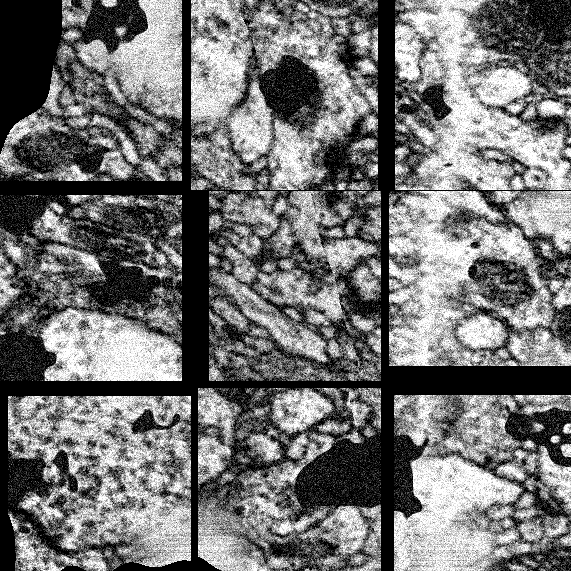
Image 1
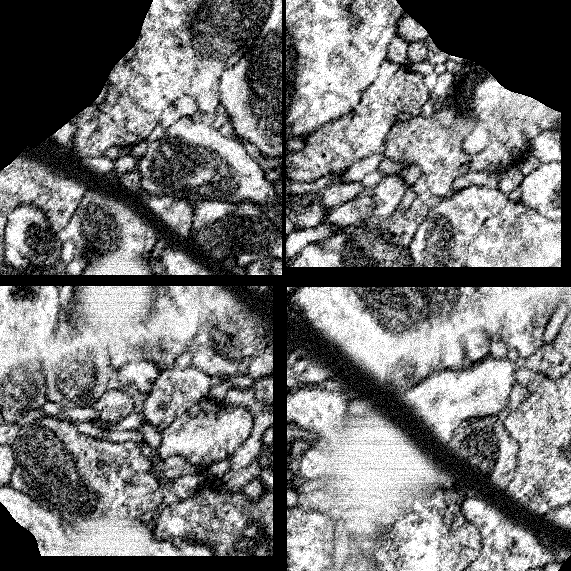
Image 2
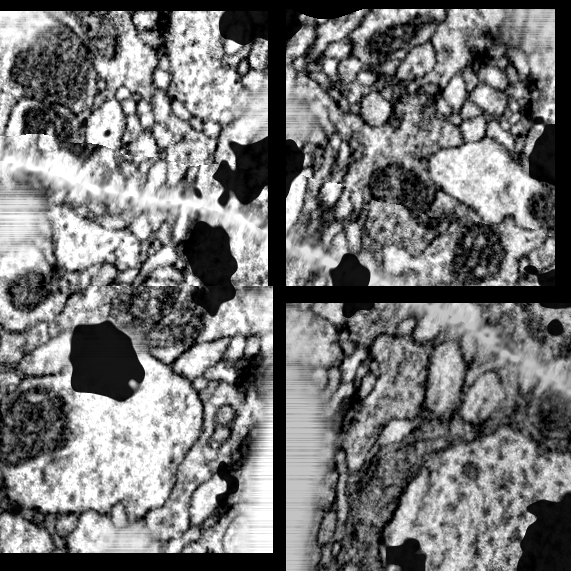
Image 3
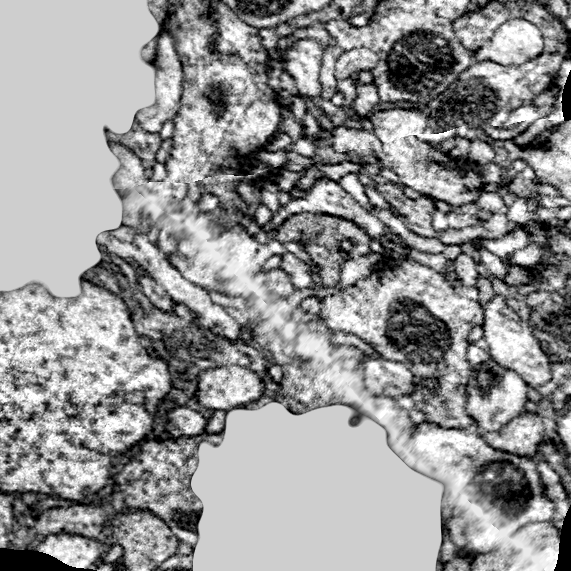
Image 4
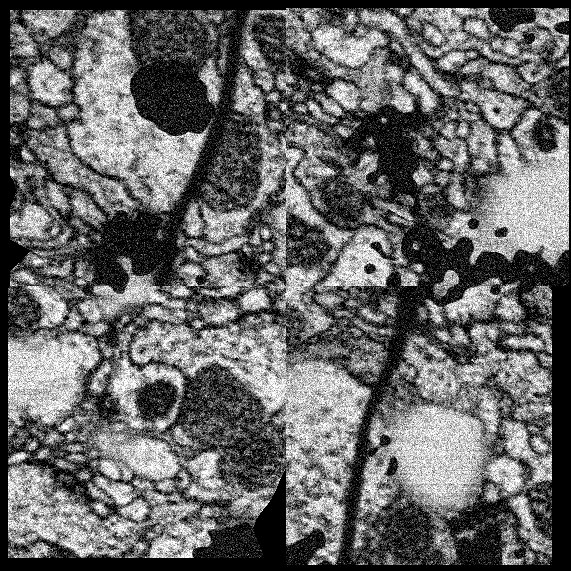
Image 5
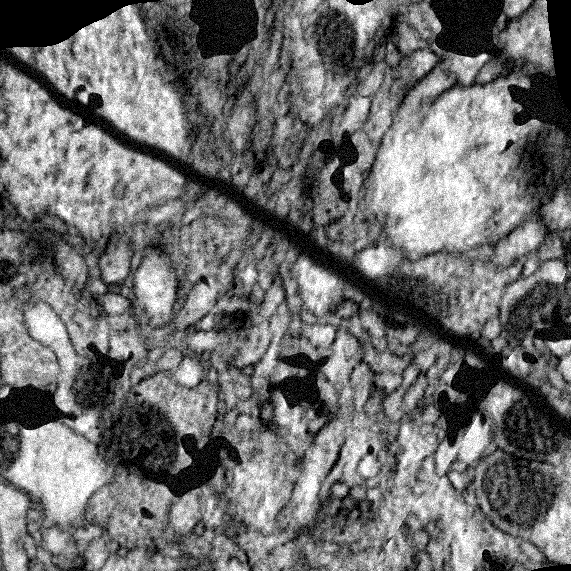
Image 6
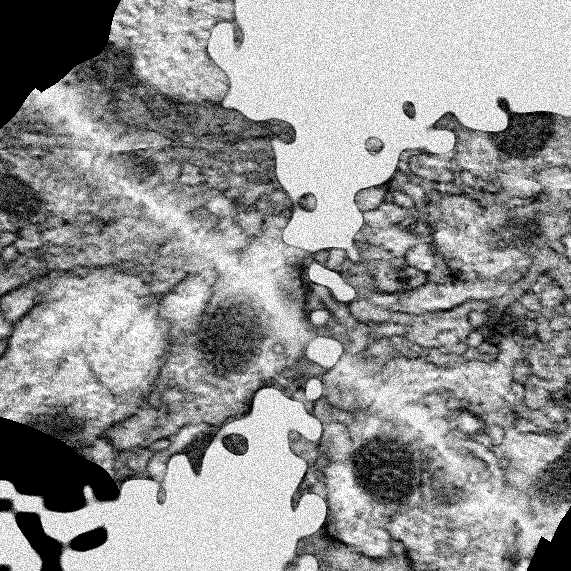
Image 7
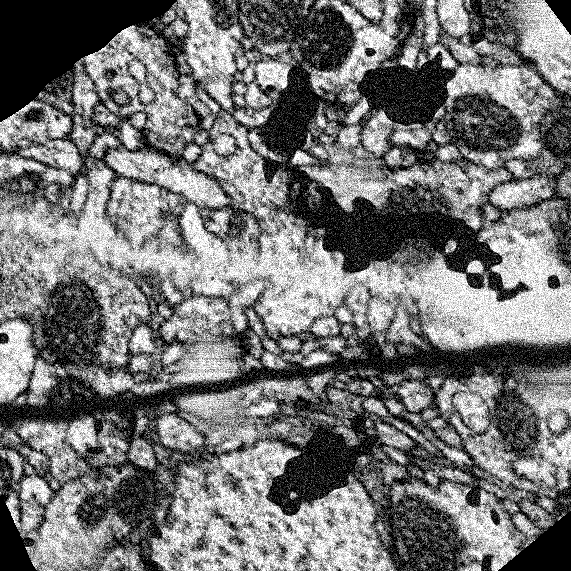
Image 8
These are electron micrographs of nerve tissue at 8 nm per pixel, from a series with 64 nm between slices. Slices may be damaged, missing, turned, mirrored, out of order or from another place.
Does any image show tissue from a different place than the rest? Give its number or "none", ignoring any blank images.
2

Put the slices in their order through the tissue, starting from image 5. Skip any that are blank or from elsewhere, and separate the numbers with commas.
5, 3, 8, 6, 7, 1, 4

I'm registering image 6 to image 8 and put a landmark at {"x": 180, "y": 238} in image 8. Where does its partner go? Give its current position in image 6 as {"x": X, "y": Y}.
{"x": 271, "y": 441}

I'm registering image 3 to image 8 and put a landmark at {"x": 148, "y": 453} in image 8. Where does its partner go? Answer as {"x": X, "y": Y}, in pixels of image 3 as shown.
{"x": 521, "y": 388}

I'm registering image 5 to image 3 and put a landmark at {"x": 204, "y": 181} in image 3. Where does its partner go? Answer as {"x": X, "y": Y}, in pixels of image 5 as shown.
{"x": 94, "y": 514}

